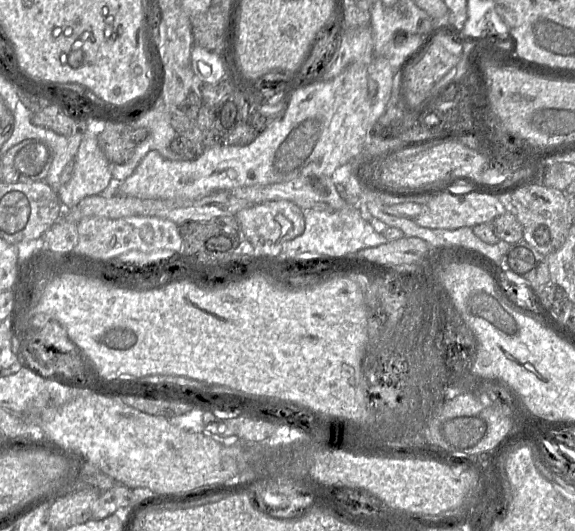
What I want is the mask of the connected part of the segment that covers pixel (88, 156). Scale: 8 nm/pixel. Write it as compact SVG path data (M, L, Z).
M86 129L71 179L57 191L63 207L73 208L85 197L103 193L111 180L111 163L100 149L97 135Z

